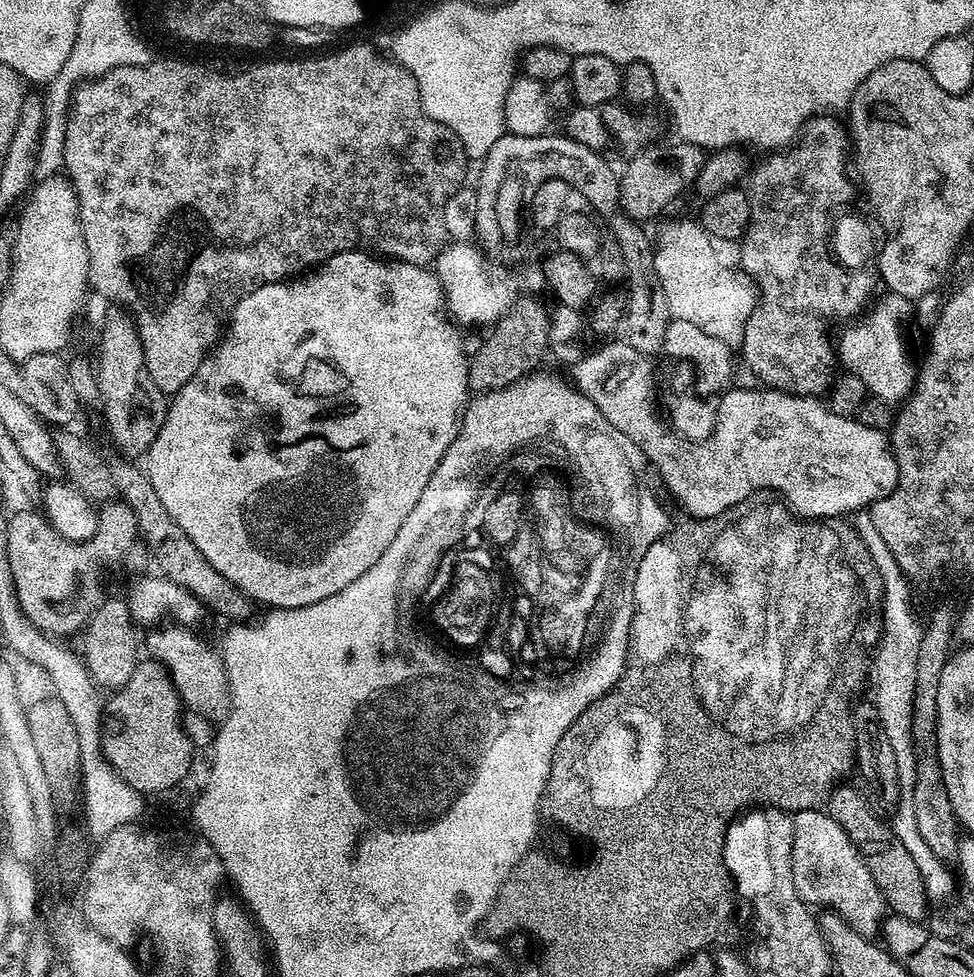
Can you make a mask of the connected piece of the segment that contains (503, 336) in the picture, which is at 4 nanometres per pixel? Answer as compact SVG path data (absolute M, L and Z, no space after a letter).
M525 295L517 299L511 310L491 329L488 341L468 362L468 386L473 393L483 394L510 386L523 376L531 376L541 367L540 359L548 352L548 331L550 330L550 308L542 301Z

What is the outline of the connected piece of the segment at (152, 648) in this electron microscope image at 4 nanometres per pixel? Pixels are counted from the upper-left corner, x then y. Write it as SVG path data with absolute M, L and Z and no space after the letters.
M168 622L163 626L153 627L149 632L152 633L148 636L147 655L168 671L168 677L180 696L181 705L187 711L202 714L210 721L223 721L232 707L223 655L217 649L215 652L214 649L208 648L188 626Z

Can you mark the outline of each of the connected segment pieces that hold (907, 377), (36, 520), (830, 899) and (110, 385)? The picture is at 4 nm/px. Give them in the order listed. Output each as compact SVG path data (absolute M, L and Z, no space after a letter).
M885 291L883 295L856 320L849 323L836 342L837 357L849 375L862 379L869 395L889 404L907 399L916 383L917 367L908 352L901 325L909 318L913 301L904 295Z
M108 502L99 509L98 530L88 540L63 540L52 529L43 511L27 508L12 512L8 517L7 551L17 588L17 598L28 622L51 638L66 638L71 632L79 633L88 624L93 612L101 604L104 591L104 567L120 562L131 546L138 541L138 522L134 510L123 502Z
M811 808L792 816L792 877L805 904L837 912L859 936L872 938L881 931L886 919L884 896L846 830L827 811Z
M112 310L104 320L104 329L100 332L100 357L95 357L96 381L100 387L100 402L104 412L104 424L108 427L108 436L116 443L117 453L128 458L143 457L158 438L162 426L168 417L169 397L158 386L154 386L154 378L146 366L144 347L136 329L136 321L124 310Z

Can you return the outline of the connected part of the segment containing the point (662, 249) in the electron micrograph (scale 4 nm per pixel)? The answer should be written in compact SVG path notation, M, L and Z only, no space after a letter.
M674 220L663 226L655 243L654 266L666 294L671 319L694 322L733 350L744 343L744 335L758 307L755 280L739 267L720 261L717 245L697 221Z

